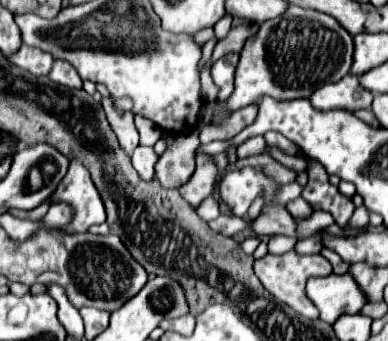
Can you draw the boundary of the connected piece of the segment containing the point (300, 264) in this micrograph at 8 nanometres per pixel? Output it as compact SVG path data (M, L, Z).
M287 251L283 255L271 255L267 253L265 257L257 259L255 265L255 275L259 277L259 281L263 283L263 287L281 303L289 305L293 311L301 313L303 317L309 317L309 319L317 319L317 309L315 305L307 299L305 295L305 283L309 277L315 277L315 275L329 275L331 273L331 265L325 257L321 255L297 255L295 251Z

